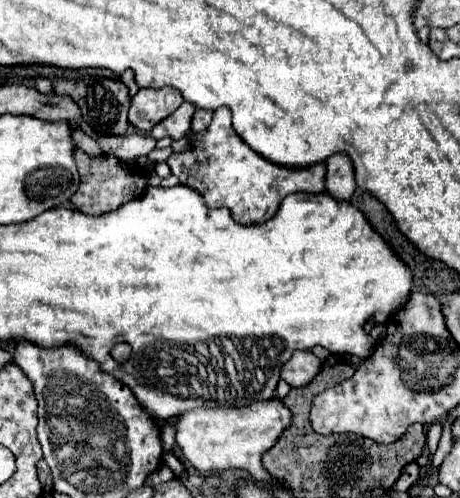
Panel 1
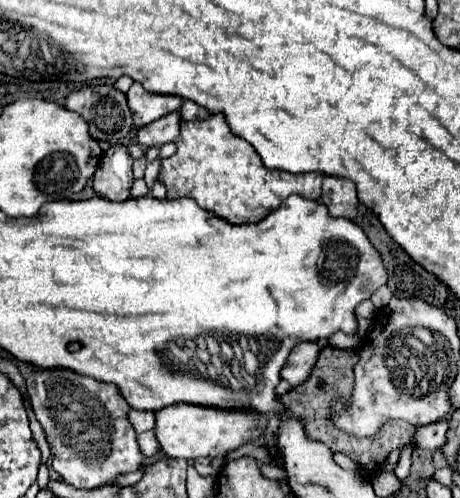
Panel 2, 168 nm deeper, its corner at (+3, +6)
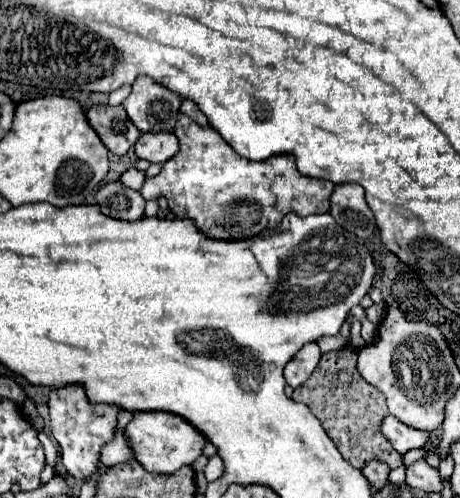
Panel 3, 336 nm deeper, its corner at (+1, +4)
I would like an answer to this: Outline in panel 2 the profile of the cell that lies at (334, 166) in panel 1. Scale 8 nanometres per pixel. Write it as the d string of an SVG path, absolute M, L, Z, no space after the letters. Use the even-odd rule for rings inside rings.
M325 176L323 178L323 204L329 208L331 216L343 216L347 220L357 218L357 194L355 194L355 184L347 178L333 178Z

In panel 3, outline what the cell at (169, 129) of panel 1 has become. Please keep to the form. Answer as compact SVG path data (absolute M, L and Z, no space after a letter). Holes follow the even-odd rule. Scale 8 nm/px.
M151 132L141 134L135 144L135 154L149 162L167 162L179 152L179 142L173 132Z

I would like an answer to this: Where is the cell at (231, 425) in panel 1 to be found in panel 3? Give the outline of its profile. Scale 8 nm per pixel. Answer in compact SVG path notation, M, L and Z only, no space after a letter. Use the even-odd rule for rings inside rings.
M137 412L125 428L125 438L129 440L137 462L155 474L171 474L181 466L193 464L207 444L207 438L193 424L183 422L181 416L171 412Z

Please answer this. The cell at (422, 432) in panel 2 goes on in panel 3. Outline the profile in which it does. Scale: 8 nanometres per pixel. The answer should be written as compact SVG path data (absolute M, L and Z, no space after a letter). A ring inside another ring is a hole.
M387 416L383 420L383 434L399 454L405 454L411 448L425 448L431 440L431 434L427 430L401 424L393 416Z

